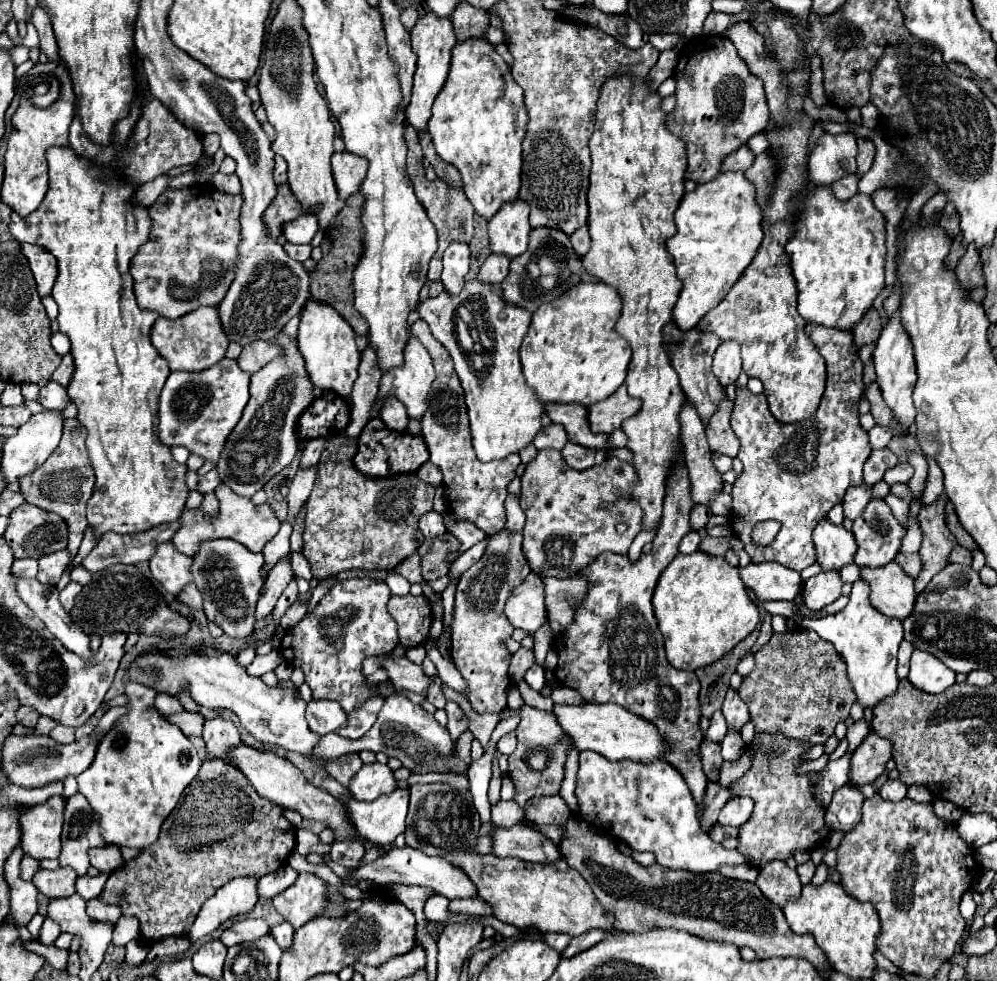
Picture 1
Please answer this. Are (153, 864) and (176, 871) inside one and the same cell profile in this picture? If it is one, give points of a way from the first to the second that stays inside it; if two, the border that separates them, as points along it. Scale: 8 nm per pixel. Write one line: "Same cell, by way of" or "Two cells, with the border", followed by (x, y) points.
Same cell, by way of (165, 871)

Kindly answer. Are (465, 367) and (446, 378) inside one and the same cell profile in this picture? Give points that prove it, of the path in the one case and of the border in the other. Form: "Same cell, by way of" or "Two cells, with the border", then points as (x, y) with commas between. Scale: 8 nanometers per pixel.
Two cells, with the border (421, 319), (429, 324), (433, 336), (449, 351), (453, 359), (455, 372), (459, 375), (459, 380), (464, 390), (470, 420), (472, 447), (475, 453)

